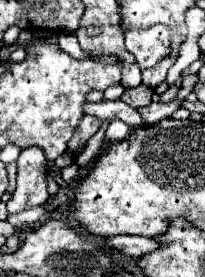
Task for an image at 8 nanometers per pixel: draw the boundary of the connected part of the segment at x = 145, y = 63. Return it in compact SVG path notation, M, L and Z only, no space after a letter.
M165 25L129 29L125 31L125 47L135 55L141 69L153 67L169 55L169 29L165 29Z

